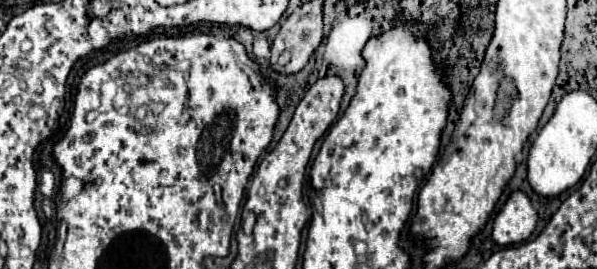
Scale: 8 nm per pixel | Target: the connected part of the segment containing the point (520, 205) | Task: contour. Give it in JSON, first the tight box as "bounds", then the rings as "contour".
{"bounds":[493,191,537,245],"contour":[[[513,191],[493,221],[493,239],[499,245],[525,241],[537,225],[537,211],[523,191]]]}

